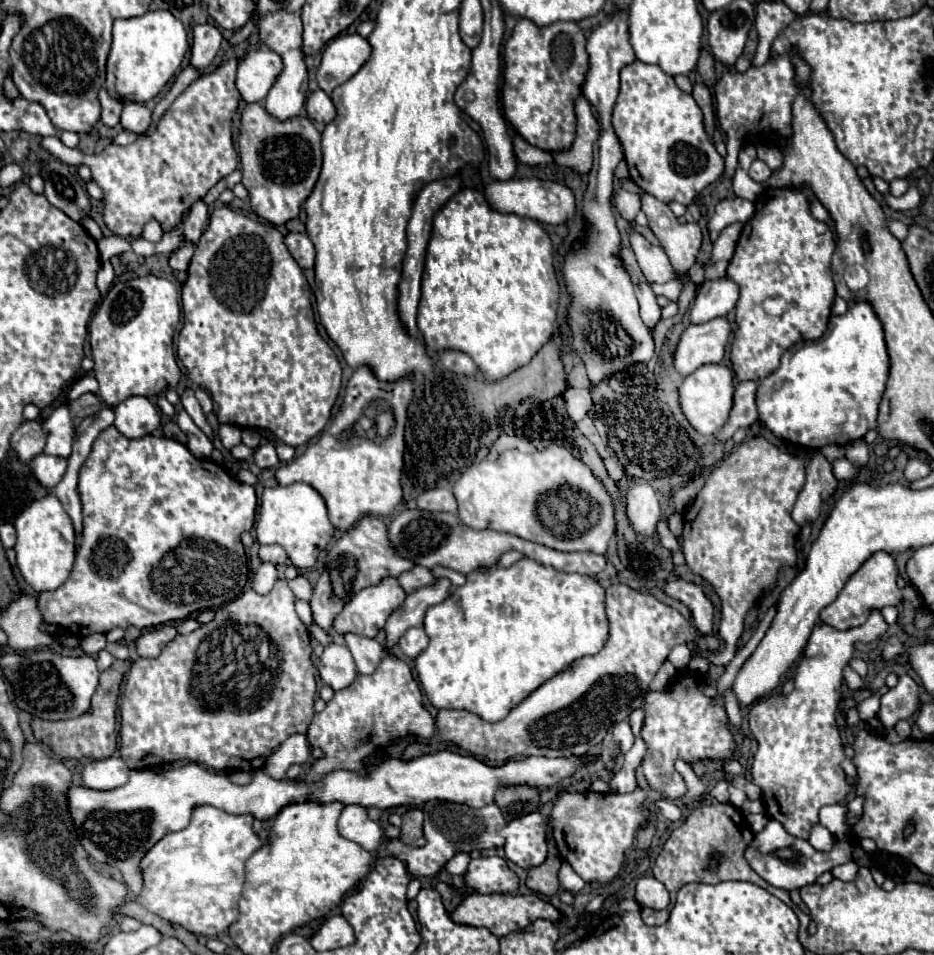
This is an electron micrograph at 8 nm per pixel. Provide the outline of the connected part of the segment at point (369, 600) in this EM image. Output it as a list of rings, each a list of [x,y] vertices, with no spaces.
[[[384,577],[378,585],[364,587],[350,603],[344,605],[342,613],[334,621],[334,629],[340,633],[356,633],[364,637],[376,637],[384,627],[386,619],[404,603],[406,591],[400,587],[396,577]]]

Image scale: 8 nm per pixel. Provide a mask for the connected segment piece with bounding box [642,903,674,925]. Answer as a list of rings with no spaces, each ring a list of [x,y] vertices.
[[[670,903],[664,911],[642,911],[642,919],[646,925],[662,925],[668,919],[672,907],[674,907],[674,903]]]

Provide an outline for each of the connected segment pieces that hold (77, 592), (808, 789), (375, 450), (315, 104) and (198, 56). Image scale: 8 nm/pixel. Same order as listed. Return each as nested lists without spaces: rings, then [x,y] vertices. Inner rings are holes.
[[[108,427],[104,429],[94,445],[92,445],[92,453],[86,459],[86,463],[80,467],[80,477],[78,477],[78,493],[82,499],[82,515],[84,515],[84,529],[82,529],[82,541],[78,547],[78,555],[76,555],[76,563],[74,569],[68,577],[68,581],[58,587],[56,591],[44,591],[40,593],[40,611],[44,615],[44,621],[60,625],[64,629],[68,629],[74,637],[80,639],[90,635],[90,633],[108,633],[114,627],[140,627],[140,629],[148,629],[148,627],[156,627],[168,621],[180,621],[186,619],[202,609],[210,609],[210,607],[222,607],[224,603],[236,599],[246,585],[248,579],[248,561],[246,561],[246,553],[244,553],[244,545],[240,541],[240,533],[246,529],[254,527],[254,515],[256,515],[256,491],[252,485],[238,481],[236,477],[232,477],[230,473],[226,473],[220,465],[216,465],[210,459],[196,459],[186,445],[174,441],[174,439],[166,439],[166,437],[156,437],[156,435],[144,435],[144,439],[124,439],[124,435],[120,435],[120,431],[116,431],[116,427]],[[172,551],[178,551],[178,563],[172,565],[170,569],[164,567],[162,563],[166,563],[166,555]]]
[[[878,611],[870,615],[864,625],[844,631],[826,623],[816,625],[804,649],[804,657],[792,673],[794,691],[788,697],[780,693],[770,695],[750,709],[750,731],[758,741],[758,751],[754,753],[750,769],[752,783],[762,789],[766,817],[780,821],[794,837],[808,839],[810,829],[818,825],[820,807],[842,803],[852,791],[840,767],[844,749],[836,725],[844,667],[852,659],[856,641],[878,639],[886,629],[888,625]]]
[[[358,367],[346,385],[340,411],[330,427],[322,431],[316,445],[308,445],[300,457],[276,471],[280,485],[296,481],[312,485],[328,505],[330,523],[340,531],[348,531],[364,515],[390,517],[404,497],[400,475],[404,467],[404,423],[408,403],[412,401],[412,379],[400,379],[390,389],[382,387],[384,383],[368,367]],[[384,413],[392,417],[394,425],[388,433],[380,435],[378,415]]]
[[[316,89],[308,95],[304,109],[306,109],[306,115],[318,123],[330,123],[336,117],[336,109],[330,97],[322,89]]]
[[[204,23],[194,27],[194,41],[192,41],[192,59],[190,65],[196,69],[206,69],[214,61],[216,53],[220,51],[222,45],[222,33],[218,27]]]

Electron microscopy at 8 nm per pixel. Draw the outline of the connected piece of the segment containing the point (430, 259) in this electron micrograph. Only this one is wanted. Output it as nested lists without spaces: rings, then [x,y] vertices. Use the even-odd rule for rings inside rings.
[[[462,189],[456,193],[436,215],[434,215],[434,227],[432,227],[432,237],[428,243],[428,255],[426,255],[426,265],[424,265],[424,275],[422,275],[422,299],[418,305],[418,329],[424,337],[424,343],[430,351],[442,351],[442,349],[458,349],[468,353],[474,363],[480,367],[484,377],[488,381],[502,379],[514,369],[526,365],[536,351],[550,339],[554,327],[556,327],[556,313],[558,313],[558,301],[560,301],[560,285],[556,279],[556,269],[554,269],[554,255],[552,255],[552,241],[546,235],[546,231],[534,221],[526,219],[514,213],[500,213],[496,211],[486,195],[478,189]]]

